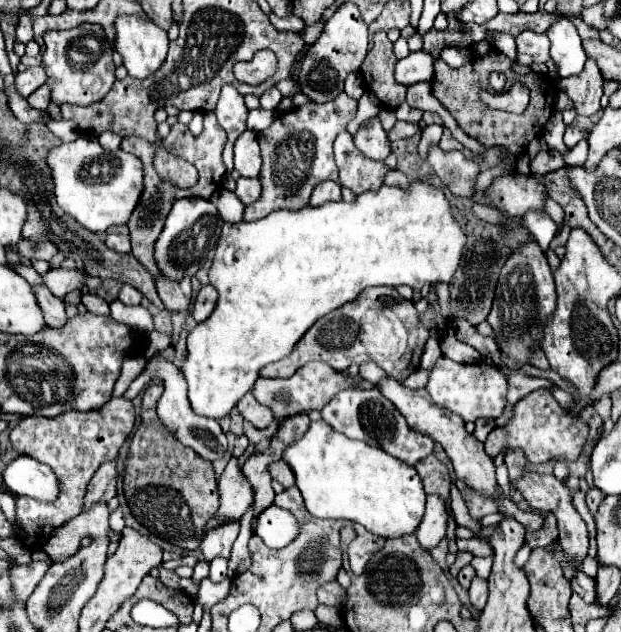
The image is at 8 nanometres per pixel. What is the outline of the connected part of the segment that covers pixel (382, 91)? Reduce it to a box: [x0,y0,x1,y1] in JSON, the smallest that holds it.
[359,40,407,108]

